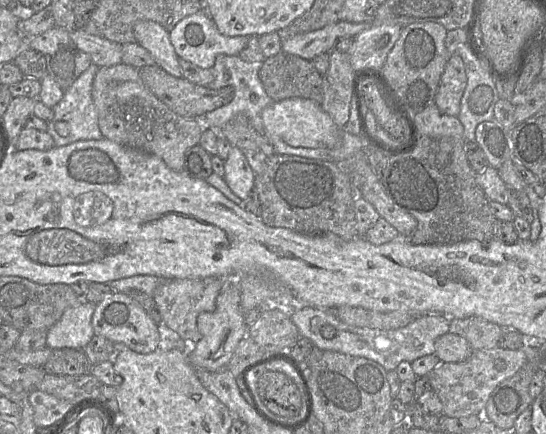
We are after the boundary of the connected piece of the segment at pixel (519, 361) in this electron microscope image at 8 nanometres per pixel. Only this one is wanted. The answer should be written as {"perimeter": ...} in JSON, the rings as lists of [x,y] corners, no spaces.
{"perimeter":[[[493,348],[474,350],[470,357],[459,363],[440,363],[425,377],[443,405],[443,415],[453,418],[483,416],[486,403],[494,389],[514,376],[527,362],[521,350]]]}

